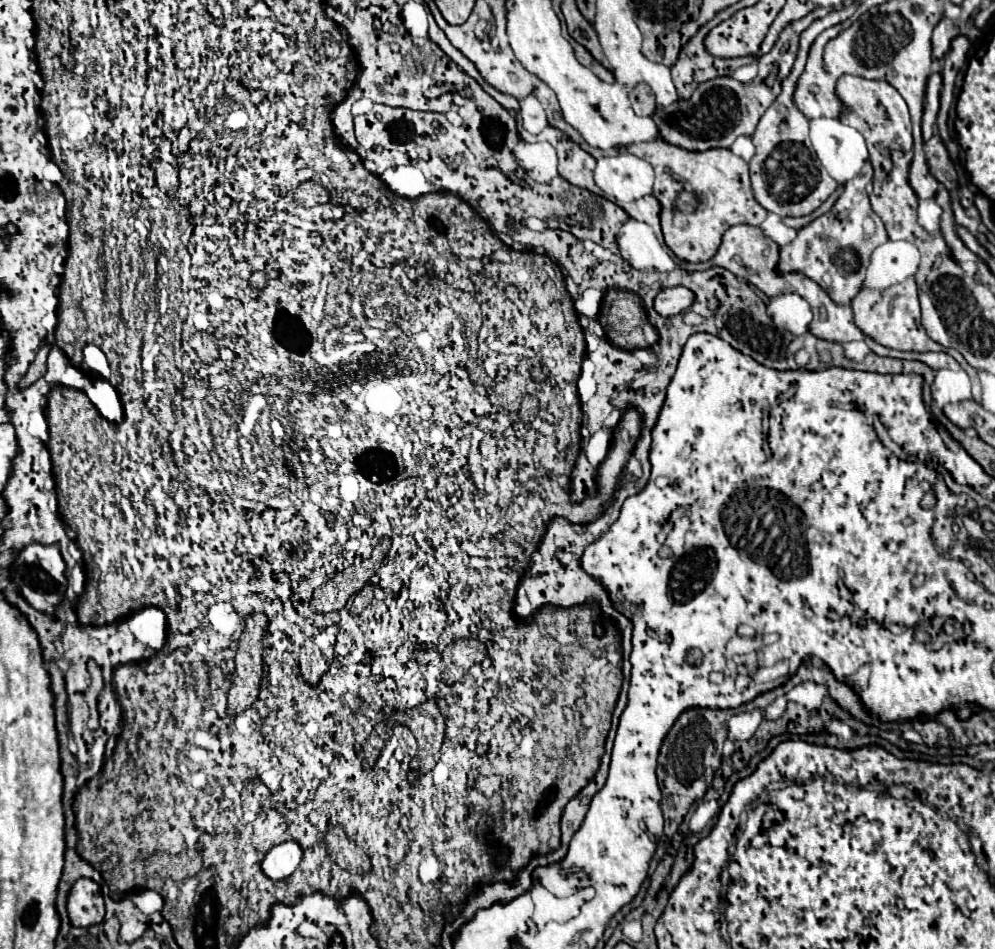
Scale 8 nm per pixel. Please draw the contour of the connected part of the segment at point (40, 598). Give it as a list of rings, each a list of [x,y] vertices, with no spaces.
[[[29,544],[29,548],[25,548],[17,562],[13,564],[13,578],[19,582],[23,596],[27,598],[27,602],[37,608],[39,612],[45,614],[55,614],[57,606],[63,602],[65,598],[65,590],[67,590],[67,578],[65,578],[65,560],[59,552],[57,546],[41,546],[41,544]]]

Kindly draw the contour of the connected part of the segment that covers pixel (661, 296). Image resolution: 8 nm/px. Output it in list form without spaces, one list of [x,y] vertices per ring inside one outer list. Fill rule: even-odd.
[[[675,286],[675,288],[663,288],[655,298],[655,310],[661,316],[675,316],[691,308],[695,300],[695,294],[689,288]]]

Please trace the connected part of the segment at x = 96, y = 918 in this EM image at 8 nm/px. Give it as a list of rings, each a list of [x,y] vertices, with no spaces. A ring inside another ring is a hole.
[[[79,878],[69,892],[67,910],[73,926],[85,928],[85,926],[101,924],[105,916],[105,906],[99,884],[89,878]]]

